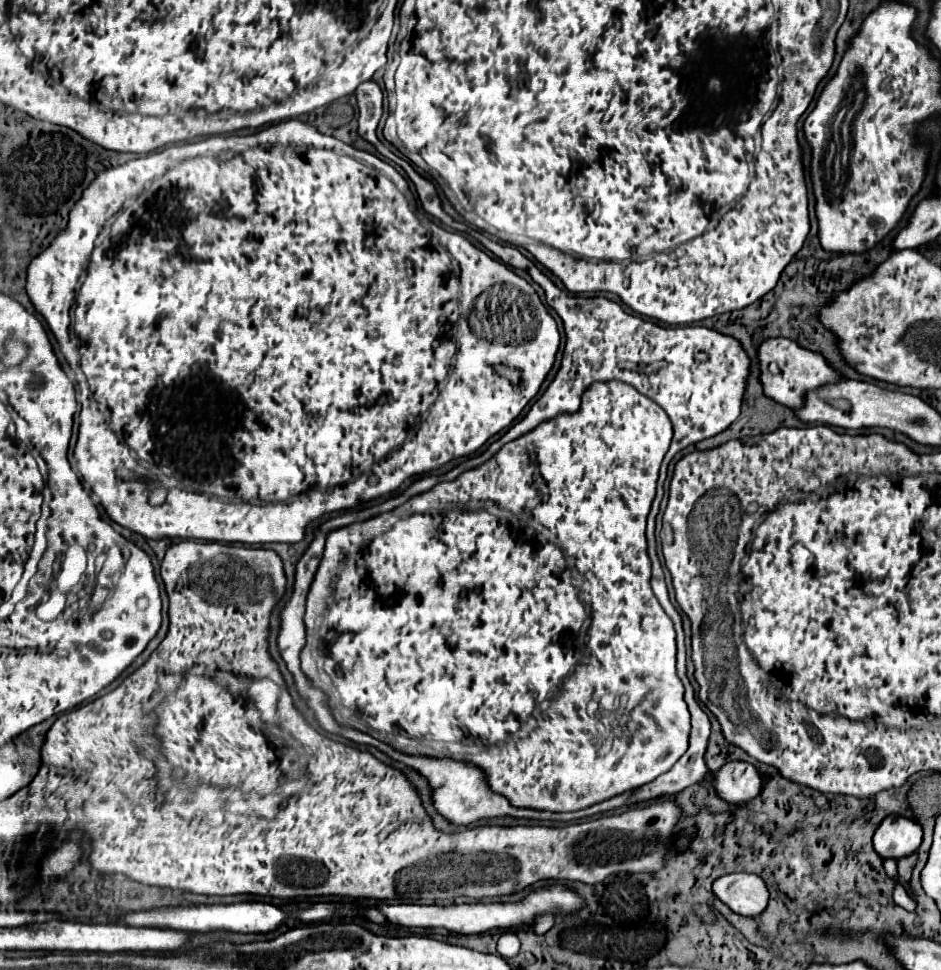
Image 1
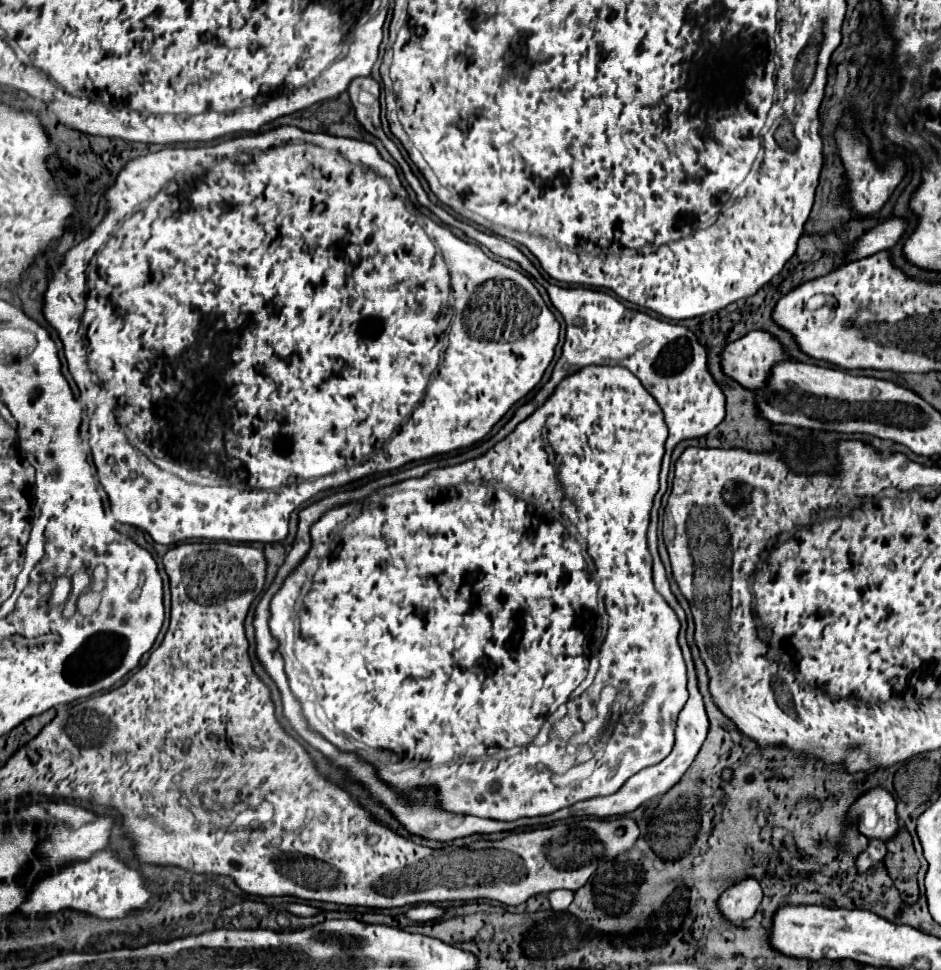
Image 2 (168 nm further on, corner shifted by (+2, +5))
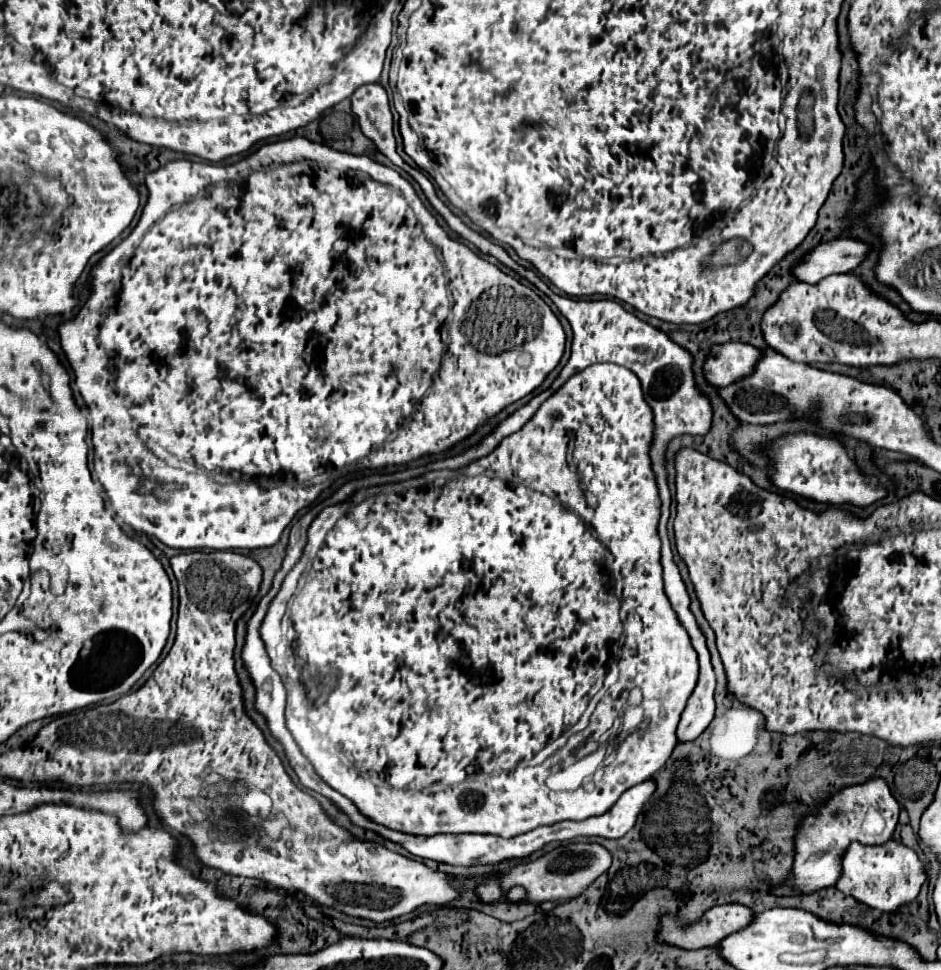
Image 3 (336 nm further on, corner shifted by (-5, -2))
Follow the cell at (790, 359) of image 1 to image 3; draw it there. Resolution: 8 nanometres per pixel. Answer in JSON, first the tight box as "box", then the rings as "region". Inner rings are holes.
{"box":[705,343,761,387],"region":[[[725,343],[723,347],[713,347],[705,363],[705,377],[715,387],[729,387],[747,379],[761,357],[761,349],[747,343]]]}

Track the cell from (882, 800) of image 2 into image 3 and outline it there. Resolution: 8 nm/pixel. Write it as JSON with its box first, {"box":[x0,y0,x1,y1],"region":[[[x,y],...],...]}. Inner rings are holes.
{"box":[783,779,899,891],"region":[[[875,779],[871,783],[863,783],[859,787],[847,787],[839,793],[835,793],[833,797],[829,797],[825,801],[823,807],[819,807],[815,813],[811,813],[807,819],[803,819],[803,823],[799,825],[799,835],[795,837],[795,867],[793,867],[793,875],[791,875],[791,883],[787,883],[787,887],[783,889],[797,889],[797,891],[817,891],[819,887],[829,887],[835,885],[837,879],[843,873],[843,853],[847,851],[847,847],[857,841],[861,845],[883,845],[893,837],[893,831],[897,827],[897,819],[899,819],[899,805],[895,801],[895,797],[891,795],[887,783],[883,779]],[[873,809],[881,821],[883,827],[875,829],[875,827],[861,827],[863,819],[867,815],[867,811]]]}

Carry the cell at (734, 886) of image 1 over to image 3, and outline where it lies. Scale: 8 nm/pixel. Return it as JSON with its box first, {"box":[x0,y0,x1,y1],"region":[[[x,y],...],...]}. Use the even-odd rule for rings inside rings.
{"box":[659,903,755,949],"region":[[[725,903],[711,907],[703,919],[691,927],[679,927],[675,919],[663,917],[659,929],[659,941],[687,947],[687,949],[701,949],[717,945],[719,939],[725,939],[743,927],[747,927],[753,919],[755,911],[741,903]]]}

